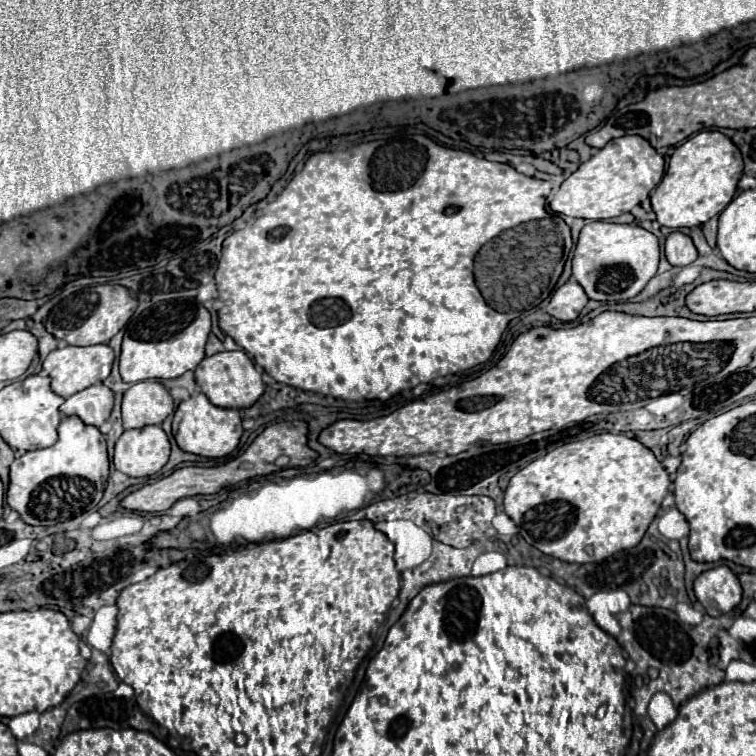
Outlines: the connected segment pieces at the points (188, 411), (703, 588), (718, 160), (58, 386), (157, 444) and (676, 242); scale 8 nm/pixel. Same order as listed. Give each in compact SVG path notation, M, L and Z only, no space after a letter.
M196 393L188 401L182 401L176 407L172 419L172 433L182 451L202 455L208 459L222 459L228 457L238 447L244 429L242 429L240 411L216 407L210 403L210 399L204 393Z
M726 565L698 575L694 581L694 593L710 617L730 613L742 599L742 587Z
M700 131L692 135L674 149L666 175L650 195L656 221L670 229L690 229L708 223L734 199L742 167L738 147L720 131Z
M90 345L90 347L64 347L64 349L54 349L46 359L44 359L44 371L52 379L52 391L60 397L70 397L90 385L102 383L112 369L114 363L114 351L108 345Z
M160 425L128 429L114 447L114 467L128 477L156 475L170 457L170 441Z
M674 231L666 237L666 259L674 267L686 267L694 263L698 257L698 251L692 243L692 239L680 231Z

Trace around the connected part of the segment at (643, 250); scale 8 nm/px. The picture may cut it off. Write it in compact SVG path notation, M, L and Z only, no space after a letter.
M592 221L580 231L580 239L572 257L572 275L590 299L624 303L636 297L656 275L658 259L660 245L654 233L638 225Z

